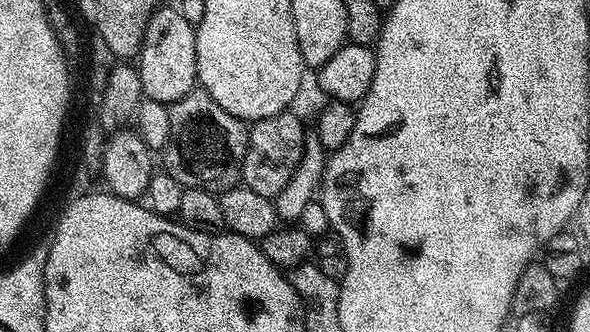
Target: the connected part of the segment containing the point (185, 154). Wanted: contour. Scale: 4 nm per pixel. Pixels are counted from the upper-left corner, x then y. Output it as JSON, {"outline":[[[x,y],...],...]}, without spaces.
{"outline":[[[195,88],[182,99],[168,105],[170,139],[164,144],[163,168],[178,183],[190,189],[205,189],[214,194],[225,193],[241,184],[244,160],[248,150],[248,129],[230,111],[214,103],[211,95],[202,88]]]}

